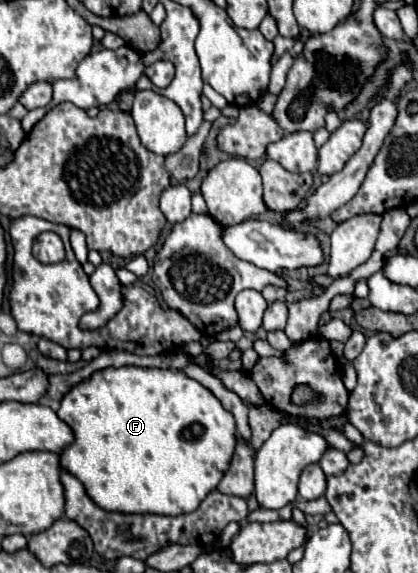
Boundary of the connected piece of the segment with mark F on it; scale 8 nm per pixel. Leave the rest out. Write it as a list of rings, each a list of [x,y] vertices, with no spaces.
[[[106,367],[102,371],[94,371],[88,379],[76,383],[70,387],[70,391],[62,397],[60,401],[60,409],[56,411],[58,417],[74,431],[74,443],[70,443],[68,447],[62,449],[60,453],[60,465],[62,469],[70,471],[76,479],[82,481],[82,485],[86,487],[86,493],[90,495],[90,499],[94,499],[94,503],[106,511],[118,511],[118,513],[158,513],[158,515],[182,515],[182,513],[190,513],[196,511],[200,501],[216,489],[216,485],[220,483],[224,471],[228,469],[230,457],[234,453],[234,445],[236,445],[236,425],[234,425],[234,417],[230,415],[230,411],[224,409],[222,401],[208,391],[204,385],[200,385],[198,381],[190,379],[186,373],[182,371],[172,371],[172,369],[144,369],[144,367]]]

